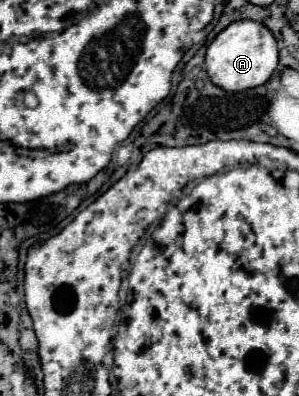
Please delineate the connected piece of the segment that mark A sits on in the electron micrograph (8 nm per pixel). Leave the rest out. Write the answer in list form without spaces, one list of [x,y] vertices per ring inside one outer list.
[[[237,20],[229,24],[207,48],[205,66],[213,84],[227,92],[243,92],[265,84],[279,64],[279,48],[273,32],[257,20]]]

